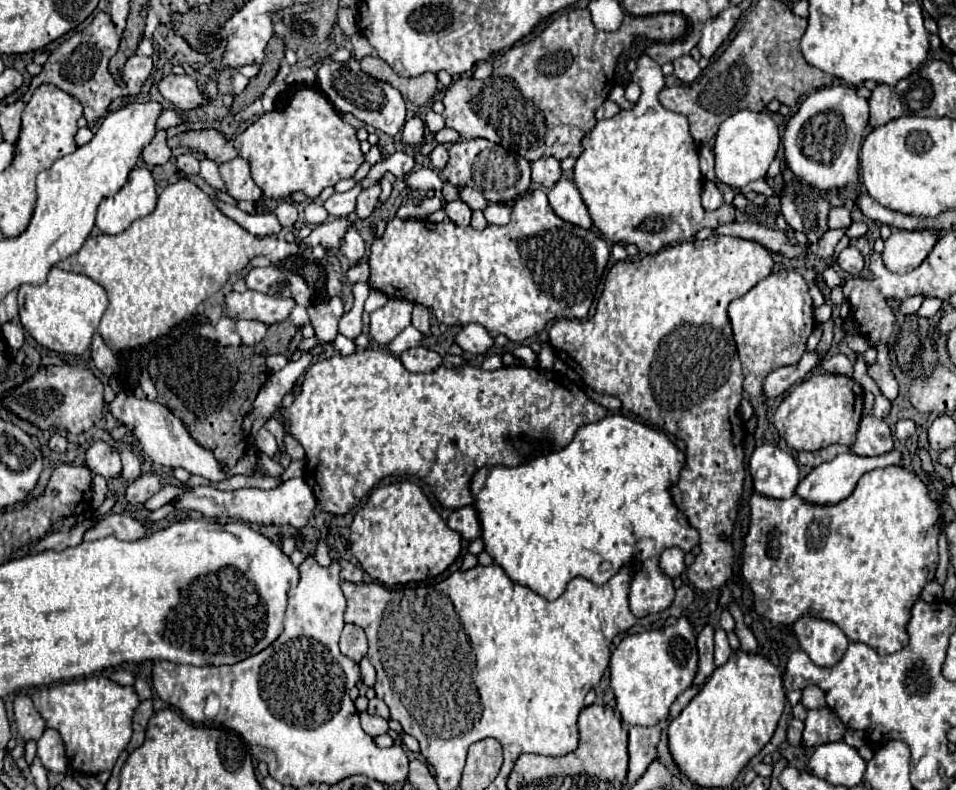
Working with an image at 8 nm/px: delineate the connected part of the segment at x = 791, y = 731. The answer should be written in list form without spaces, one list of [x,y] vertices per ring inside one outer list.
[[[793,718],[789,722],[789,728],[787,728],[787,742],[791,746],[799,746],[801,744],[801,732],[803,732],[803,722],[797,720],[797,718]]]

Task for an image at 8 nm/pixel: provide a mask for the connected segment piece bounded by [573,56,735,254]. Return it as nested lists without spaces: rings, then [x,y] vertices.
[[[649,56],[637,60],[637,70],[630,82],[641,86],[639,102],[624,112],[615,114],[609,120],[599,120],[589,136],[583,138],[583,154],[577,158],[573,168],[573,182],[581,190],[581,196],[589,208],[593,224],[599,226],[603,238],[611,242],[635,244],[643,254],[657,254],[657,250],[677,244],[681,240],[691,240],[701,228],[717,228],[719,224],[733,222],[735,210],[731,206],[721,206],[713,212],[705,210],[701,204],[703,176],[699,170],[699,150],[689,132],[689,122],[683,114],[667,110],[659,104],[658,94],[665,87],[665,77],[661,66]]]

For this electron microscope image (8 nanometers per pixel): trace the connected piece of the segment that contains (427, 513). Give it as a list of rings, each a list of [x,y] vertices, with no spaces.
[[[395,482],[389,486],[375,488],[367,500],[367,504],[355,514],[351,524],[351,552],[363,566],[363,570],[377,582],[385,586],[407,584],[437,578],[443,574],[461,552],[461,534],[451,530],[447,522],[435,512],[427,494],[415,482]]]

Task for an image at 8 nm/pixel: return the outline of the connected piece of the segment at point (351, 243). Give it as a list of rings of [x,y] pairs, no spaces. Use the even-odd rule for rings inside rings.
[[[349,228],[341,246],[339,246],[339,252],[343,256],[347,256],[351,262],[361,262],[363,256],[367,254],[367,246],[363,242],[363,238],[359,236],[359,232],[355,228]]]

